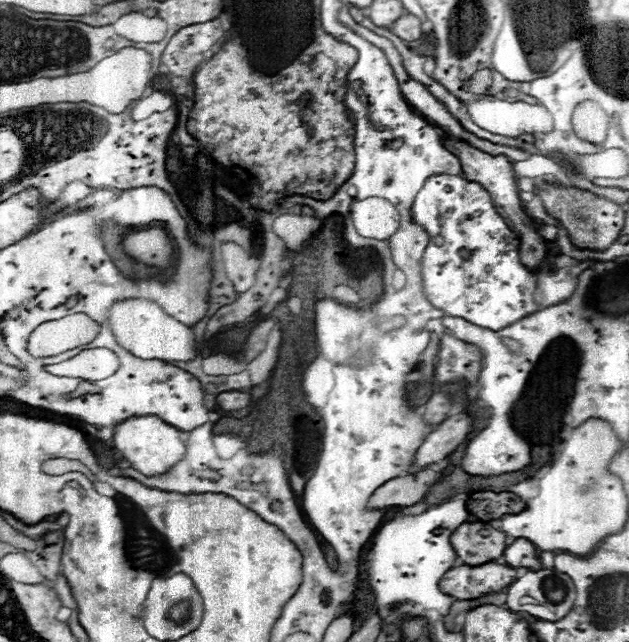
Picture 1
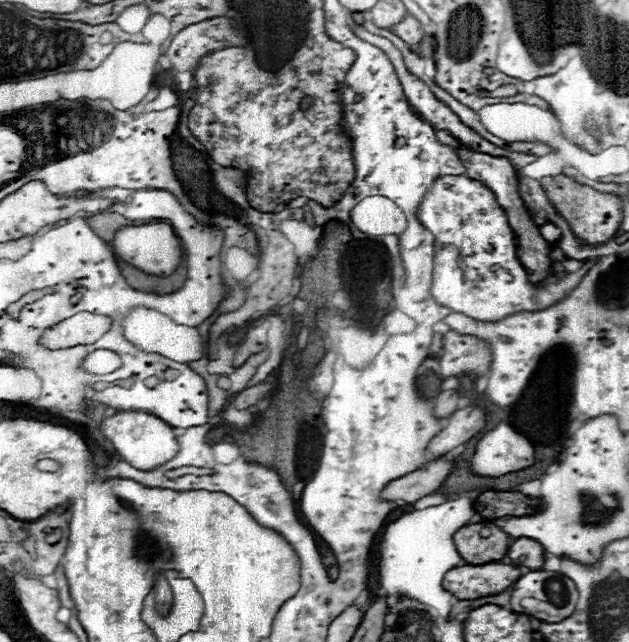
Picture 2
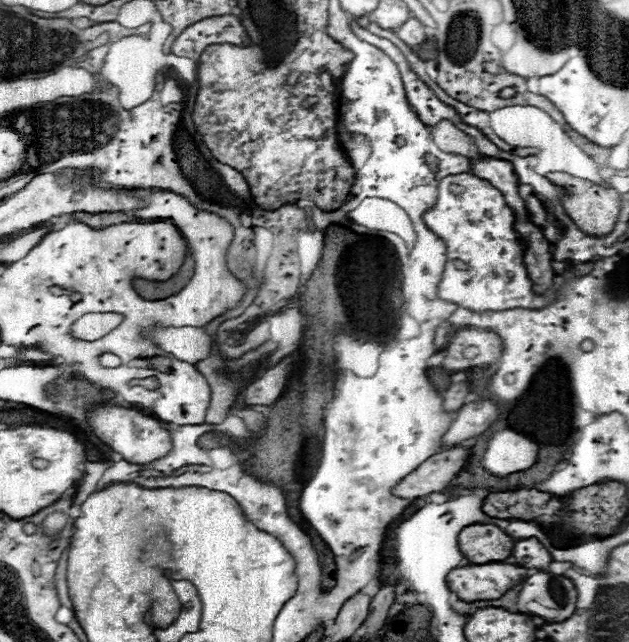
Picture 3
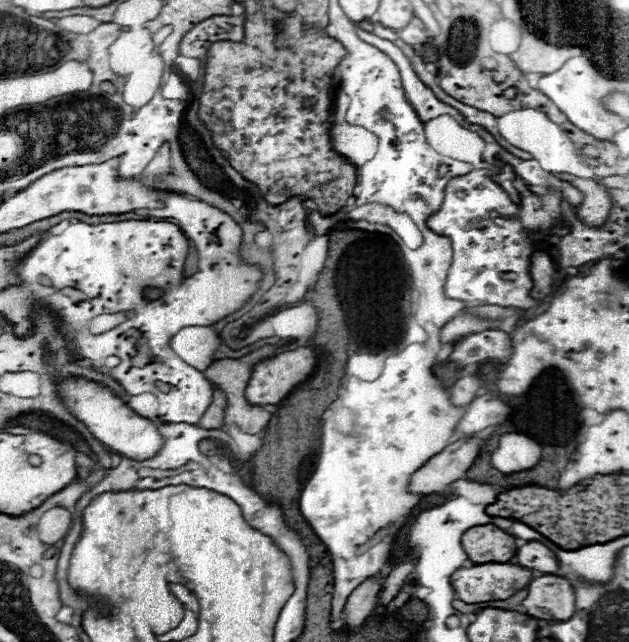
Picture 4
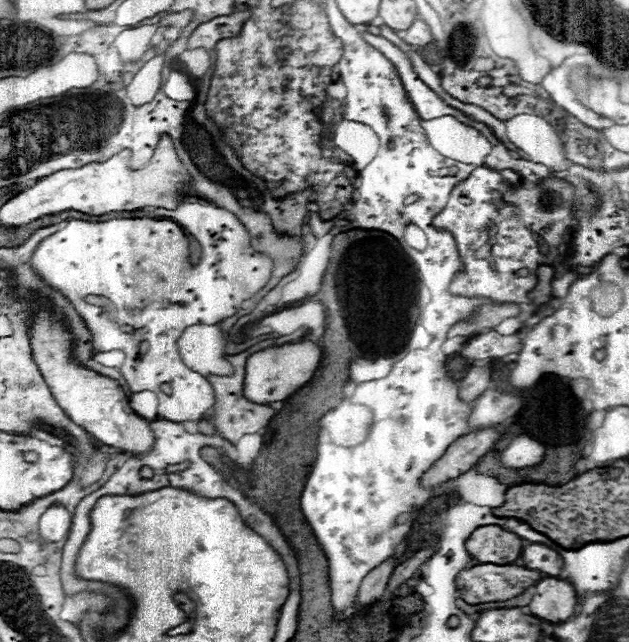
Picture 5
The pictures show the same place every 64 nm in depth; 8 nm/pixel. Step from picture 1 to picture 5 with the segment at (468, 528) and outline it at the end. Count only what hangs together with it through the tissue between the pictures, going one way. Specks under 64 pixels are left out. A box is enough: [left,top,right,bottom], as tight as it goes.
[466,526,522,564]

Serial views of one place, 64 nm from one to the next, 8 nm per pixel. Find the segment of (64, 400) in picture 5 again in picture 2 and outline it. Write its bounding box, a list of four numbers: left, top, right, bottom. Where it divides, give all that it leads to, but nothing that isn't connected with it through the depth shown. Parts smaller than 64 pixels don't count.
[100,412,180,470]

